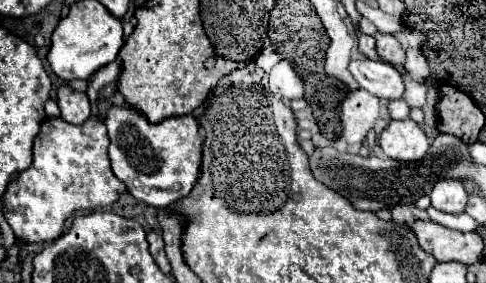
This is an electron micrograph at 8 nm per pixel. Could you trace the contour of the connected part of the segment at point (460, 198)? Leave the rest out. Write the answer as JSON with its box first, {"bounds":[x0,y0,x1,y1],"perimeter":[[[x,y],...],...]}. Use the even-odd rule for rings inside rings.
{"bounds":[430,179,468,215],"perimeter":[[[442,179],[434,185],[434,189],[430,193],[430,199],[432,199],[434,209],[456,215],[456,213],[464,213],[468,193],[466,193],[466,189],[460,181]]]}

